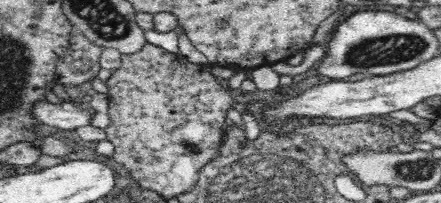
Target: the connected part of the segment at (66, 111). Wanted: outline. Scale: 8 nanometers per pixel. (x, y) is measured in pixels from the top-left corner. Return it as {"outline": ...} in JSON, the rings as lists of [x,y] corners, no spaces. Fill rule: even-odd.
{"outline":[[[40,101],[34,103],[31,115],[44,125],[50,125],[61,130],[77,129],[91,124],[92,113],[75,106],[72,102],[62,102],[60,105]]]}

